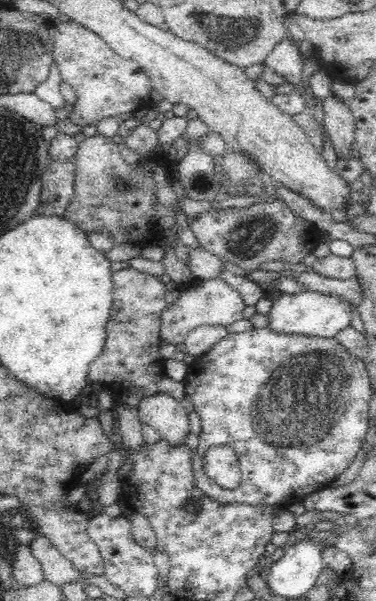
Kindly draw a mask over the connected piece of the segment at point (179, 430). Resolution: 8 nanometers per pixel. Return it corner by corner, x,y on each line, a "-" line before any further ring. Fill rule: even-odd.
167,393
145,396
136,408
140,421
157,430
161,439
172,445
180,445
189,434
188,413
181,401

